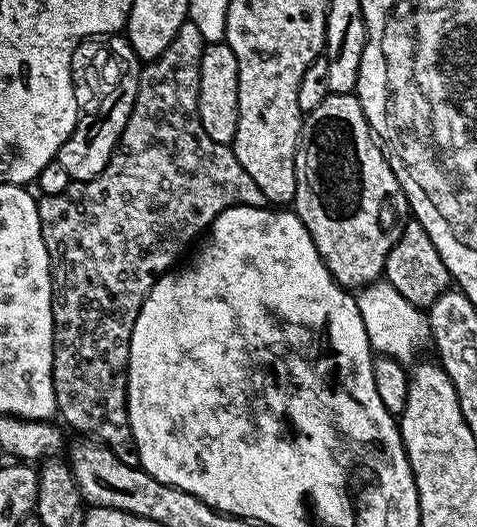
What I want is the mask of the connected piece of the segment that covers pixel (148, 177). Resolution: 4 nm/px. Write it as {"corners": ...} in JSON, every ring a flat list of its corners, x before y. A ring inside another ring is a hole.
{"corners":[[188,18,176,30,176,38,168,42,164,54,160,54,154,60,145,65,146,69,138,72,138,89,132,106,132,114,128,114,128,122,118,139,118,147,110,155,108,166,96,178,81,182,72,182,60,194,44,196,38,202,40,214,40,226,44,246,48,250,50,259,50,285,54,291,52,298,52,322,54,323,54,397,58,403,57,415,63,416,72,427,82,434,94,434,102,428,102,416,110,424,126,424,126,367,130,357,130,343,132,342,132,326,136,326,136,318,140,314,140,306,144,306,146,296,152,290,152,286,163,274,171,271,179,263,178,255,193,242,201,237,209,229,210,223,224,210,236,206,252,206,253,208,267,207,267,200,260,186,252,182,248,170,240,166,233,147,220,142,212,142,200,126,200,114,198,113,198,91,200,90,200,58,204,54,207,40,201,34,198,26]]}

